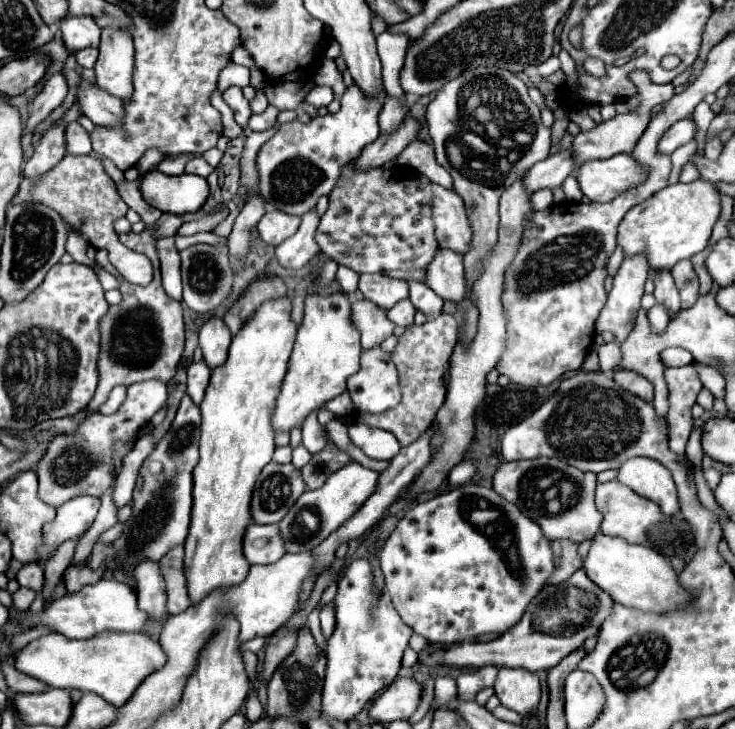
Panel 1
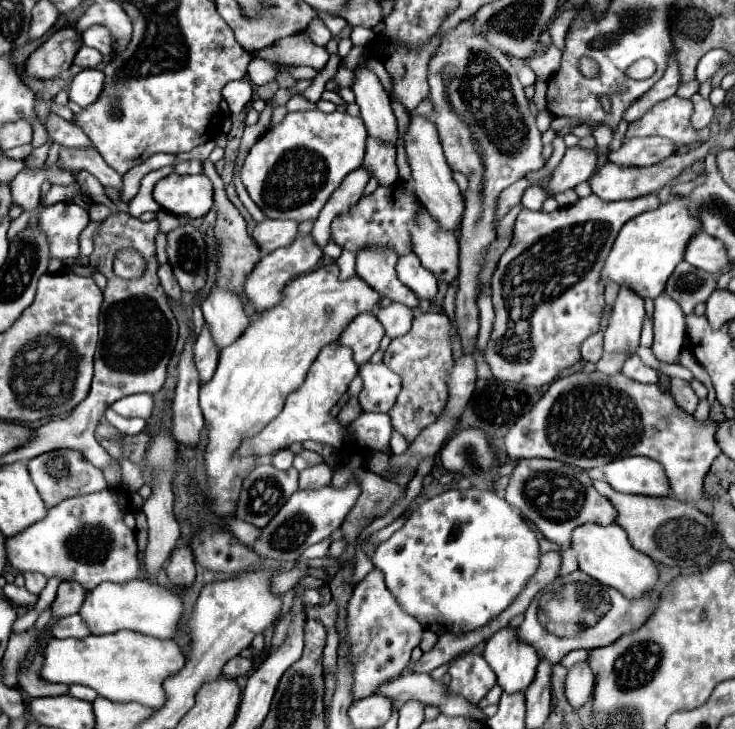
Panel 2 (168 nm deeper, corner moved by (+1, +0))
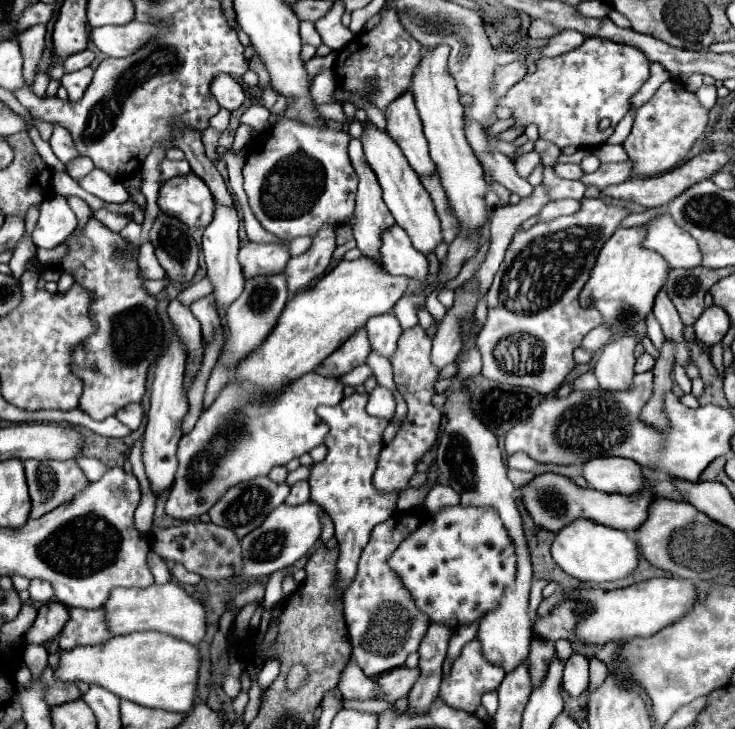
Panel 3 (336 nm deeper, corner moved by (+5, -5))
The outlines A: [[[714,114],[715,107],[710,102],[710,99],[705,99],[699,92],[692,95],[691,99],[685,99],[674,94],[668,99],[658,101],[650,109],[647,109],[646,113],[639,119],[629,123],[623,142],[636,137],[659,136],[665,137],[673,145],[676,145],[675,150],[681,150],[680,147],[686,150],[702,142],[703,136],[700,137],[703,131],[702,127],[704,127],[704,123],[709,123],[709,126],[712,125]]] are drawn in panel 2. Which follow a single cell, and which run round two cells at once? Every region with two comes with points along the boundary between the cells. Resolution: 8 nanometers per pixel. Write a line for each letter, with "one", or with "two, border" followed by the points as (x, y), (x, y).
A: two, border (691, 99), (693, 110), (690, 120), (700, 132)

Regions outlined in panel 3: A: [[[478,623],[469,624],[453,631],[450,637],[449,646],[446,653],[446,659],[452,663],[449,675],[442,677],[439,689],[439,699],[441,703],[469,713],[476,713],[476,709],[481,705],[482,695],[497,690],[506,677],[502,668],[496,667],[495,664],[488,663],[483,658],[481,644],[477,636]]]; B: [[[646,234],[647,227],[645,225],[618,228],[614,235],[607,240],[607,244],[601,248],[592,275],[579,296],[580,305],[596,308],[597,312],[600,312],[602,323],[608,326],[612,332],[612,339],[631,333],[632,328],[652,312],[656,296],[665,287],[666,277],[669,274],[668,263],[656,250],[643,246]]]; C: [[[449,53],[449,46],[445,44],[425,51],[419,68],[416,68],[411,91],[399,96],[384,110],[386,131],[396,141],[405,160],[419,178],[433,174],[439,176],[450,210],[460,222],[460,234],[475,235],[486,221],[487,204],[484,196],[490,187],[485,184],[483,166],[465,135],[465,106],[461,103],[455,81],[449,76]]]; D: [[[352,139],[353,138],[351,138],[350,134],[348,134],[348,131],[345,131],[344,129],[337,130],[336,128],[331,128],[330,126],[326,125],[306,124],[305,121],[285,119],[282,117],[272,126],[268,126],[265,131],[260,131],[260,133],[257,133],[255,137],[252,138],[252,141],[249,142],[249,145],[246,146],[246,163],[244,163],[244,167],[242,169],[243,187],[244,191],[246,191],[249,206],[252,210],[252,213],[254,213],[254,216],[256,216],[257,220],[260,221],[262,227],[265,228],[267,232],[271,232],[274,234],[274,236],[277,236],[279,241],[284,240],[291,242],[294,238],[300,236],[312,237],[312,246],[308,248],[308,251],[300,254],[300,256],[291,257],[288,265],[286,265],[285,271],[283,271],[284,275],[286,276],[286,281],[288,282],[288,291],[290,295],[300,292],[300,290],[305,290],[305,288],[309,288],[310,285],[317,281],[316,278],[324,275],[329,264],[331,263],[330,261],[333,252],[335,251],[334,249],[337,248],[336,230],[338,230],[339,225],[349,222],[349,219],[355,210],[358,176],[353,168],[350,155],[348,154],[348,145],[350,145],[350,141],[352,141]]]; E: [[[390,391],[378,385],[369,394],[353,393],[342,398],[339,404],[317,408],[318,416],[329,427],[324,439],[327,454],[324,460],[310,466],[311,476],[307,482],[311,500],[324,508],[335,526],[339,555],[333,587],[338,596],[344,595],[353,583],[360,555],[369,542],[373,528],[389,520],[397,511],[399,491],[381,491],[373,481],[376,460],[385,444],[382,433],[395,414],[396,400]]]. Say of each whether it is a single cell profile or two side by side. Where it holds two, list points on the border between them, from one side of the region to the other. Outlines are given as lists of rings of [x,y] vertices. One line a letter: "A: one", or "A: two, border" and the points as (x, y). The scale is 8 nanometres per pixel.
A: two, border (475, 639), (470, 640), (462, 648), (452, 663)
B: one
C: two, border (411, 91), (416, 111), (421, 119), (423, 134), (427, 139), (429, 156), (437, 173)
D: two, border (338, 225), (328, 222), (312, 237)
E: two, border (368, 394), (365, 410), (372, 416), (385, 418), (389, 421)

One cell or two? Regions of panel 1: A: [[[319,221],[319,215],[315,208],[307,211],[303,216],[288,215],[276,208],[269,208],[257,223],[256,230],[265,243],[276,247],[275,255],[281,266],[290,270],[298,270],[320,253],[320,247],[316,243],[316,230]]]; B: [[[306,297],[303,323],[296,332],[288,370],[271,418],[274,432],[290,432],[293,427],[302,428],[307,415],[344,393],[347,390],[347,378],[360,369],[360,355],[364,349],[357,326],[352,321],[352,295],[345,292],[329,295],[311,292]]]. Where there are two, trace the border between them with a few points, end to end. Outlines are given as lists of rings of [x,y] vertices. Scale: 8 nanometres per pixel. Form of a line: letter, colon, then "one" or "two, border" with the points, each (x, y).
A: two, border (300, 216), (297, 230), (285, 238), (276, 248)
B: one

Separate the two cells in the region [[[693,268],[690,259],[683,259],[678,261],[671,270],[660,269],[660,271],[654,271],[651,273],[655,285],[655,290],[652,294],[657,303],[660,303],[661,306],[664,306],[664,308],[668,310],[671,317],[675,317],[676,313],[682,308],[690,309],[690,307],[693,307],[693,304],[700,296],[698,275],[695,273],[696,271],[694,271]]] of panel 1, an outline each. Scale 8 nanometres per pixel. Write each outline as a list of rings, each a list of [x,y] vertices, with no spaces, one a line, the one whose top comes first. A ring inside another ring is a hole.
[[[690,259],[678,261],[671,268],[671,275],[674,283],[679,290],[680,306],[683,309],[690,309],[700,296],[699,279],[696,271],[693,269]]]
[[[660,269],[660,271],[652,272],[651,275],[655,285],[654,293],[652,293],[654,298],[657,303],[668,310],[671,317],[675,317],[682,307],[680,306],[679,290],[674,283],[671,270]]]

